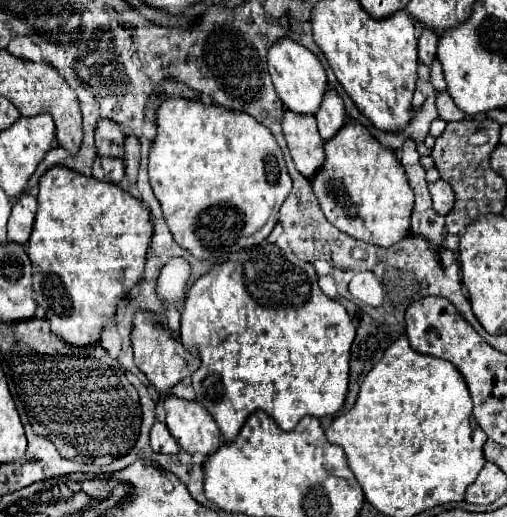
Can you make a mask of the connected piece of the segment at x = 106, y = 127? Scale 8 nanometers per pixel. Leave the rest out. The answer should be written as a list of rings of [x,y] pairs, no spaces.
[[[100,119],[96,125],[96,151],[106,157],[122,157],[124,155],[124,133],[120,125],[108,119]]]

